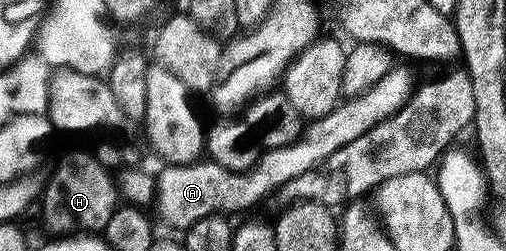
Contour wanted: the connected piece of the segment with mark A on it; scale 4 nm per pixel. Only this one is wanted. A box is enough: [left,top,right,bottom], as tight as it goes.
[155,65,414,233]

